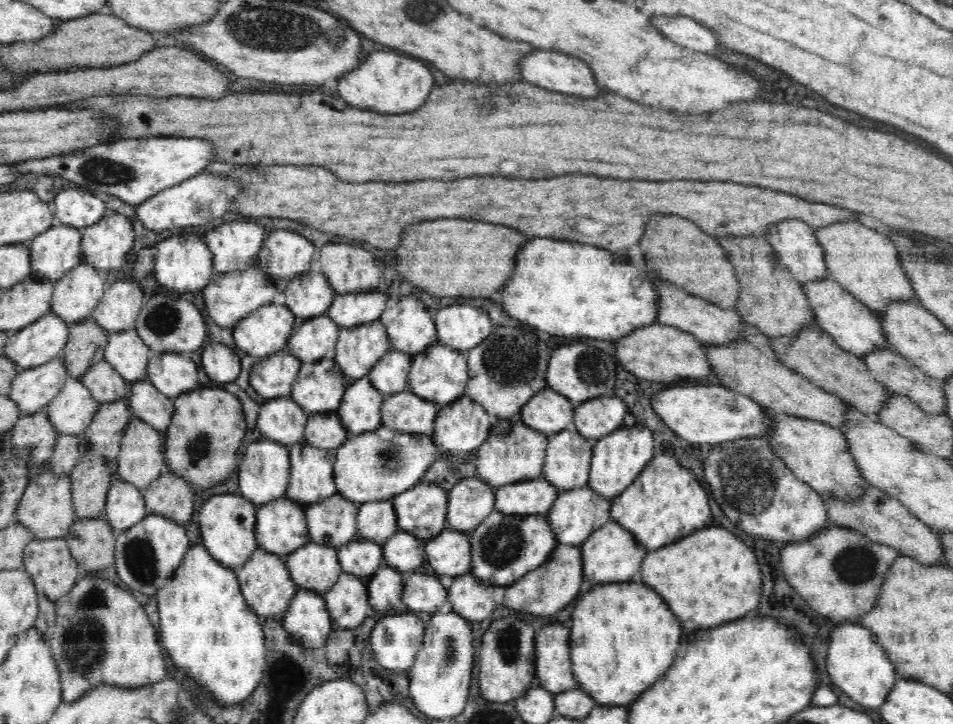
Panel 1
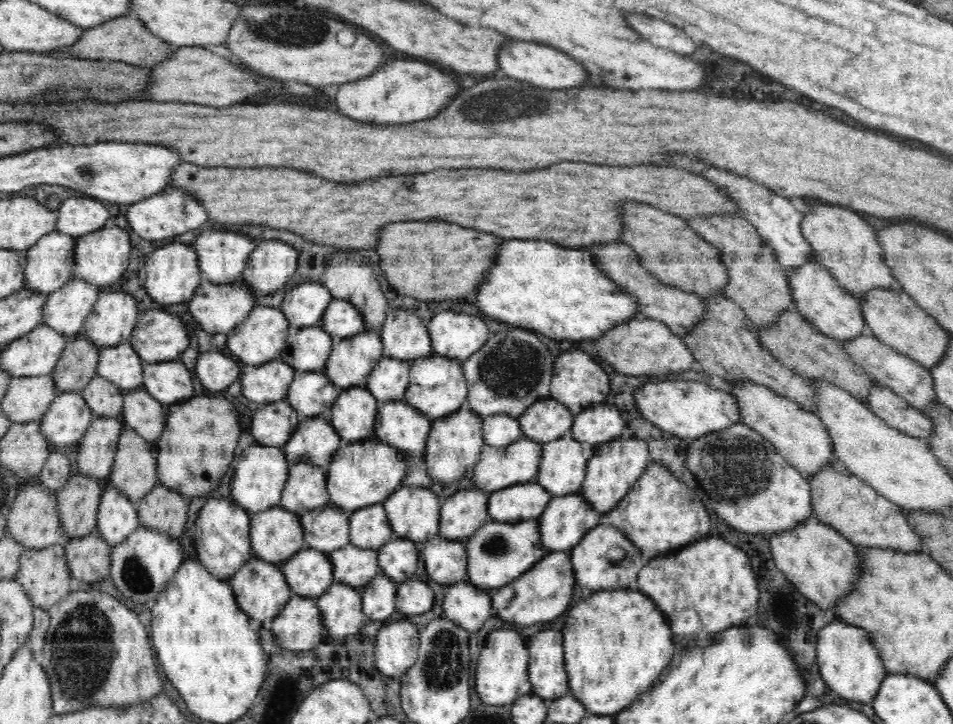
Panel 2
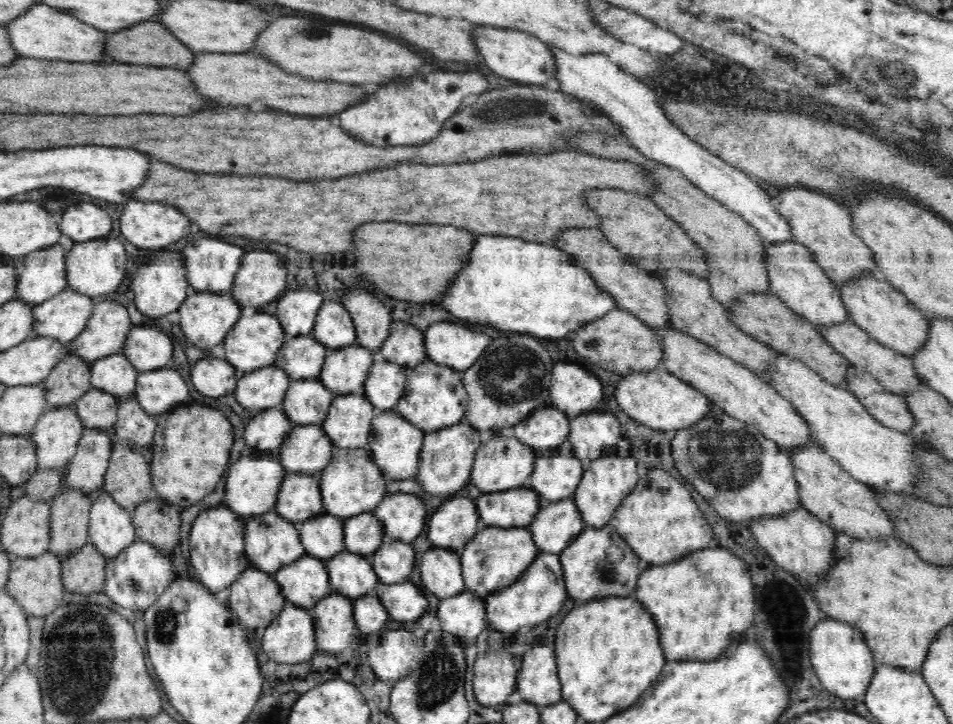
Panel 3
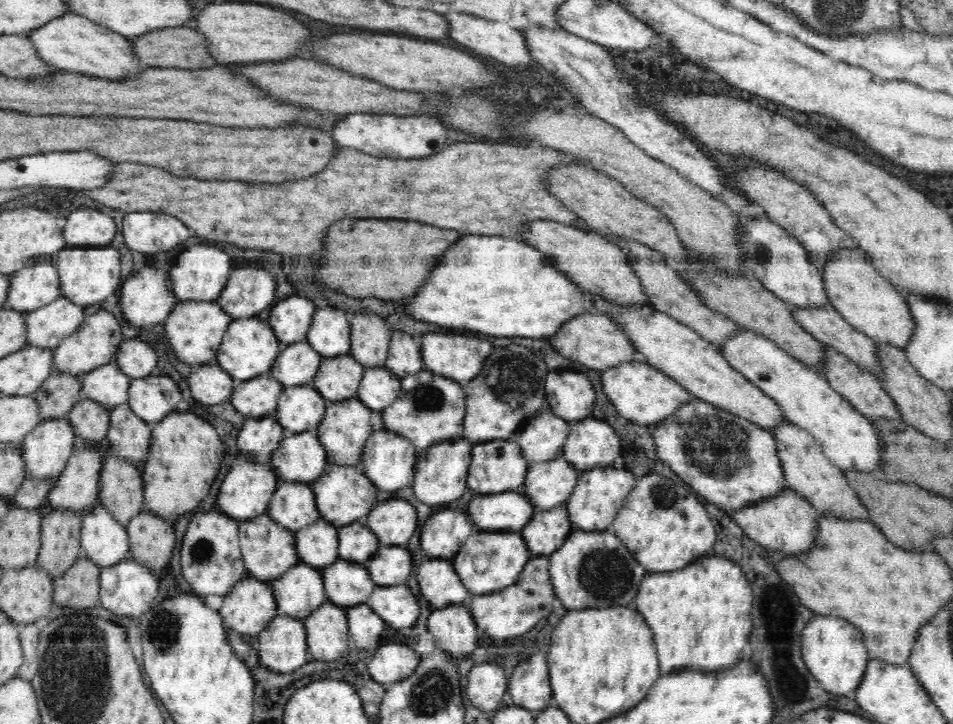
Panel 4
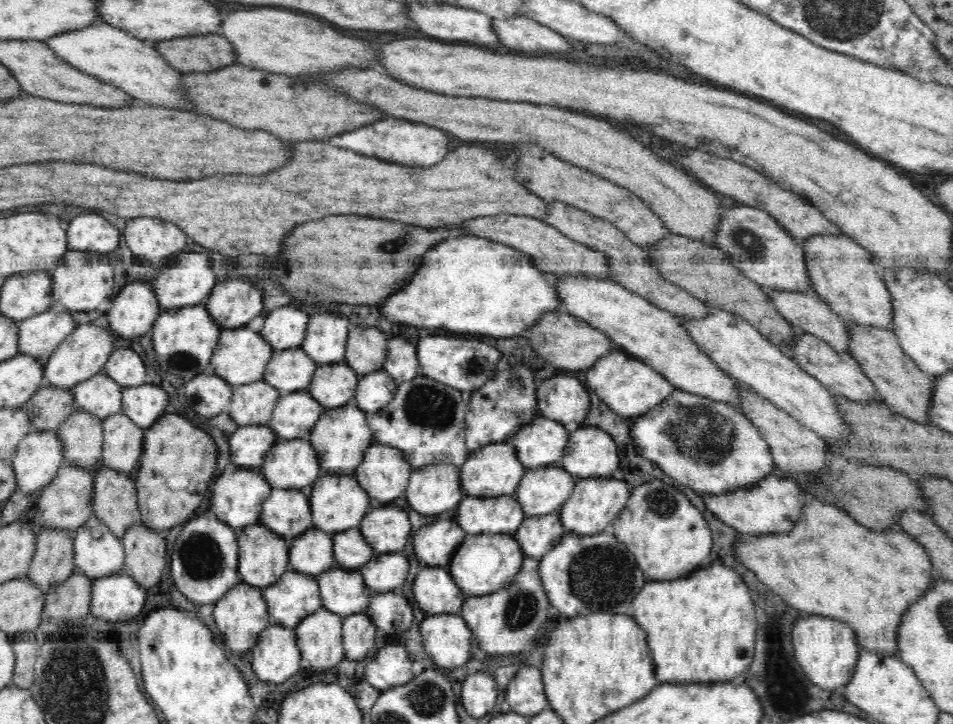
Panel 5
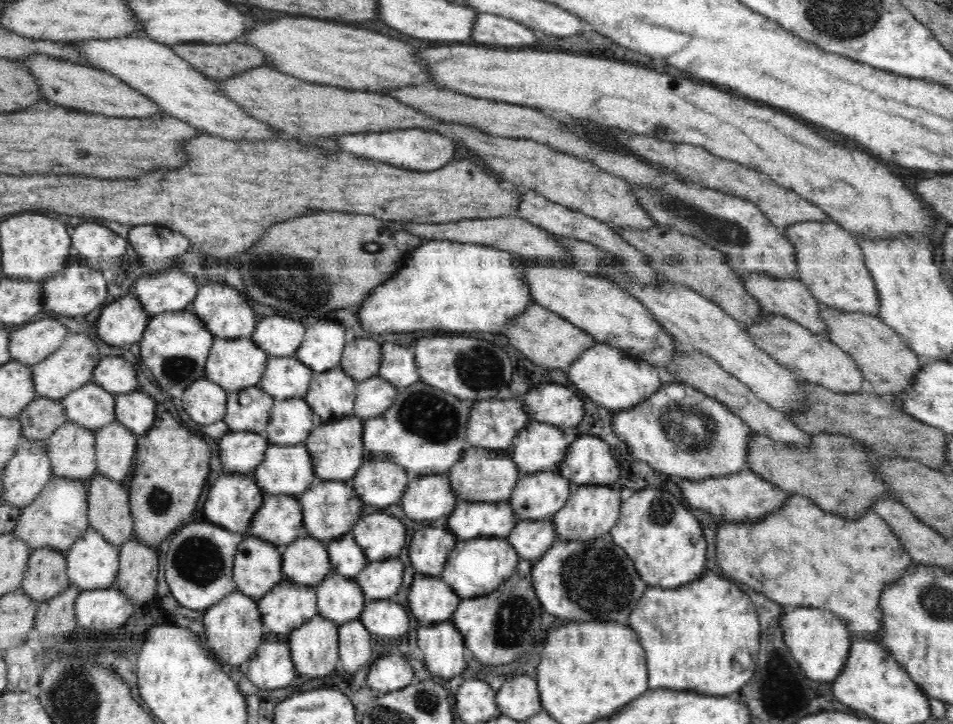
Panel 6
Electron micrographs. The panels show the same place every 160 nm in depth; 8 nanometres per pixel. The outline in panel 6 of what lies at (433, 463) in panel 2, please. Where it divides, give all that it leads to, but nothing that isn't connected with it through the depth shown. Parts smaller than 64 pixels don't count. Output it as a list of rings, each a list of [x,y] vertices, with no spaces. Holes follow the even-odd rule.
[[[446,474],[421,475],[409,481],[399,506],[412,520],[434,520],[456,506],[456,493]]]

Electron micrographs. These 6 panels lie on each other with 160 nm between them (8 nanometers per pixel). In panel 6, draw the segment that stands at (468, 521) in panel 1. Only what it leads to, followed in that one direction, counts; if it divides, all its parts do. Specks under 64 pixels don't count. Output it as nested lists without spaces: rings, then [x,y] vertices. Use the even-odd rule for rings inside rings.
[[[428,528],[414,534],[410,544],[410,560],[416,574],[440,577],[457,538],[446,528]]]

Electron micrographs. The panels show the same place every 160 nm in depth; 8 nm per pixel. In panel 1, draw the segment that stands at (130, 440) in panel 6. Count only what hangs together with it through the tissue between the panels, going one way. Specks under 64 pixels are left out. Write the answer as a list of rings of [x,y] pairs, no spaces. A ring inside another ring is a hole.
[[[138,381],[129,385],[126,399],[132,415],[164,432],[174,415],[173,398],[163,395],[150,382]]]

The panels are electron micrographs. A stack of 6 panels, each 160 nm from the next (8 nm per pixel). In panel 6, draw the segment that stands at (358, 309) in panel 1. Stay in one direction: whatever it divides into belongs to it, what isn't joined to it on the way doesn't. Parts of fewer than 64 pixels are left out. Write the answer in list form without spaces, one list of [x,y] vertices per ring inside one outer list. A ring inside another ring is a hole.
[[[307,322],[296,359],[313,371],[323,373],[340,368],[345,345],[344,326],[338,322]]]

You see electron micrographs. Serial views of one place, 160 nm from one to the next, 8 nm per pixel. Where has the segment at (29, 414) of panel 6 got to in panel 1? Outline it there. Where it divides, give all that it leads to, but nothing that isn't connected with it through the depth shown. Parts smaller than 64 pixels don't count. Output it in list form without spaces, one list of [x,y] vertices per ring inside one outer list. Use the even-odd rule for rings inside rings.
[[[92,318],[67,325],[69,340],[62,359],[68,376],[80,378],[94,363],[104,359],[109,335]]]

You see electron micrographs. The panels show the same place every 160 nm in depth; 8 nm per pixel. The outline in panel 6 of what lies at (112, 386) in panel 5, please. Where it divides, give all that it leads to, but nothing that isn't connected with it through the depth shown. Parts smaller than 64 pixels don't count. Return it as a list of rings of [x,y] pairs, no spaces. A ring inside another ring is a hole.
[[[90,382],[70,392],[61,401],[67,421],[89,429],[115,422],[116,395]]]

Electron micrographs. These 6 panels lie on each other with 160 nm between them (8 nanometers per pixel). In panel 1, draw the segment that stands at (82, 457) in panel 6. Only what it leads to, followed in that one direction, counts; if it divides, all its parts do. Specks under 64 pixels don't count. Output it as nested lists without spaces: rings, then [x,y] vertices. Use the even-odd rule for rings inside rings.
[[[106,359],[94,363],[78,379],[100,404],[128,398],[129,384],[127,380],[114,370]]]

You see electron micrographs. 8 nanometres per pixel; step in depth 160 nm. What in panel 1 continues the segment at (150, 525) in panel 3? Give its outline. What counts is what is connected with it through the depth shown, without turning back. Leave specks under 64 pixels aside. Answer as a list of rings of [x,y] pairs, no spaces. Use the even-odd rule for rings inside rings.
[[[170,470],[150,483],[143,495],[147,514],[162,515],[178,525],[188,522],[194,514],[196,490]]]

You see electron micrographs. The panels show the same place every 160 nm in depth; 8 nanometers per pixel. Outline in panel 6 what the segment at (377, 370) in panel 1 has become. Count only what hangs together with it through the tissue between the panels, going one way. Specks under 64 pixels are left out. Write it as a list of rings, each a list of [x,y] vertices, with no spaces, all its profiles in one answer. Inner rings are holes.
[[[379,375],[356,381],[354,413],[358,419],[374,419],[382,416],[398,396],[398,388]]]

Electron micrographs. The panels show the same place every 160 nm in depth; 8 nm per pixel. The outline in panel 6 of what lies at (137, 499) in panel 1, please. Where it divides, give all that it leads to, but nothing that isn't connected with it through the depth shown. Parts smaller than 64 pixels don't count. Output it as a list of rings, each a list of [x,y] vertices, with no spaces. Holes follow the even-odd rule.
[[[88,527],[84,535],[76,540],[67,550],[67,573],[70,584],[80,587],[80,590],[96,590],[111,588],[118,574],[119,547],[113,547],[98,531]]]

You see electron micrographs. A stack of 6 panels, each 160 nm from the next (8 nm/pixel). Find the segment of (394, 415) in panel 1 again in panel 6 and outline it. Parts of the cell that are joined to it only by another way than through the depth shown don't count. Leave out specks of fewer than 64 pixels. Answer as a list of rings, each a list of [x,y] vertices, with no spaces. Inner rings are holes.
[[[368,455],[349,482],[362,502],[366,504],[399,506],[411,479],[404,467],[392,461],[372,459]]]

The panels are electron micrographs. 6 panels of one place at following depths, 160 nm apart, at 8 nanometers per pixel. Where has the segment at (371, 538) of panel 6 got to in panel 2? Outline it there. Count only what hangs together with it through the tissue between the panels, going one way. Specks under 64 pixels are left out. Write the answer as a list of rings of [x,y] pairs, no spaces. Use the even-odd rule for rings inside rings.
[[[401,486],[384,502],[393,535],[418,544],[438,535],[441,501],[431,489]]]

